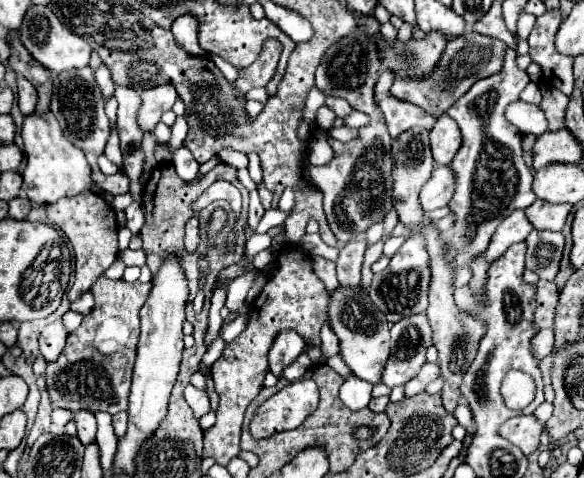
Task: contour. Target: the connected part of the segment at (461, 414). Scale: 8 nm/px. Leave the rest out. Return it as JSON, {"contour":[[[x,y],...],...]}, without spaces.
{"contour":[[[463,404],[456,407],[454,415],[458,420],[458,423],[466,428],[467,433],[465,435],[463,445],[467,451],[472,443],[472,439],[476,431],[474,421],[472,419],[472,412],[468,404]]]}

